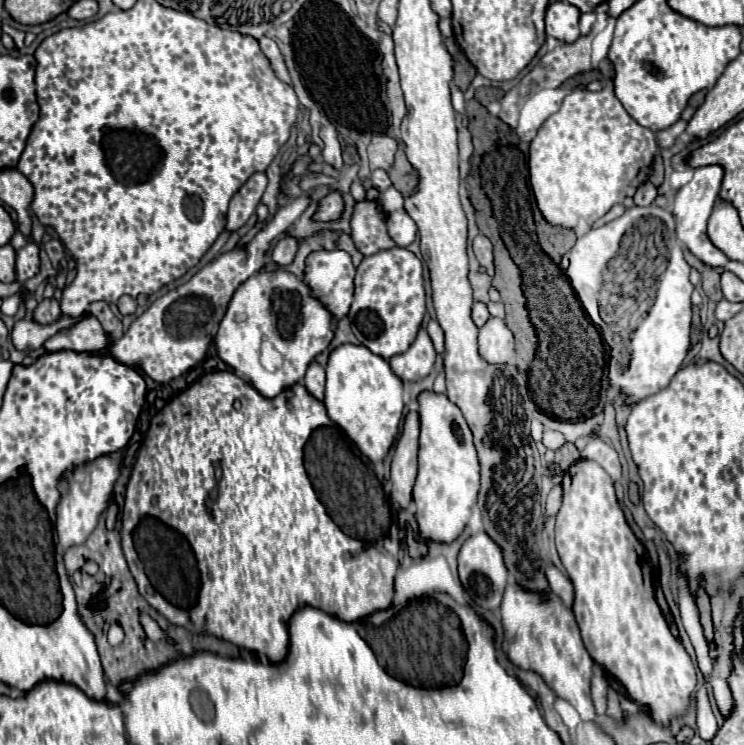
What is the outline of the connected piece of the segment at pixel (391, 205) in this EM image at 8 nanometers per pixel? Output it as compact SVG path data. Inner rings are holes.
M390 187L390 189L386 189L386 191L382 191L380 193L380 203L382 203L382 207L386 209L386 211L398 211L398 209L402 209L402 203L404 203L404 197L402 197L402 193L398 191L398 189L394 189L394 187Z

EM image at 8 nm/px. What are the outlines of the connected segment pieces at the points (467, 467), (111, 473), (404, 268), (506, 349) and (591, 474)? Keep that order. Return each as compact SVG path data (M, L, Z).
M426 391L420 395L420 455L418 477L414 485L414 505L418 533L426 541L452 543L464 531L470 509L476 505L480 491L480 463L472 443L472 431L466 425L460 409L446 395Z
M104 455L94 459L92 463L84 463L80 467L74 469L74 473L66 475L68 479L68 493L60 499L58 507L56 507L56 531L58 531L58 539L60 545L64 549L74 547L74 545L82 545L86 541L86 537L94 531L100 513L108 507L108 501L112 497L114 491L114 483L120 475L120 461L114 461L112 457Z
M406 247L378 251L362 259L356 269L354 287L354 301L348 319L358 341L384 359L406 351L416 339L426 313L422 261Z
M490 317L480 327L478 347L480 347L480 355L488 363L504 365L504 363L508 363L510 357L514 357L514 335L506 327L504 319Z
M588 459L576 461L564 475L562 481L564 501L556 515L556 549L562 565L574 585L574 617L580 627L582 641L590 657L614 675L628 691L628 695L650 709L650 717L668 727L674 719L682 717L688 709L690 695L696 689L696 669L680 639L676 639L656 603L654 587L644 585L642 557L646 557L644 545L636 539L630 525L626 523L624 511L618 505L614 493L614 481L606 471Z

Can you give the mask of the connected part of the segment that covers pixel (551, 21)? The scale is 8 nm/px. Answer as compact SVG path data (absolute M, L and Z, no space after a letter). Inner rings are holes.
M554 1L546 9L546 33L558 41L572 43L580 37L578 29L580 11L568 1Z

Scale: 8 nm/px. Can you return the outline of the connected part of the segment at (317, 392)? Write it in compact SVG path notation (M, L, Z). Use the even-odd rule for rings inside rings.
M312 361L310 367L308 367L308 371L306 371L306 375L304 375L304 379L302 379L302 383L304 383L304 387L306 387L318 401L324 399L324 381L326 381L326 377L324 377L324 367L322 367L320 363Z

